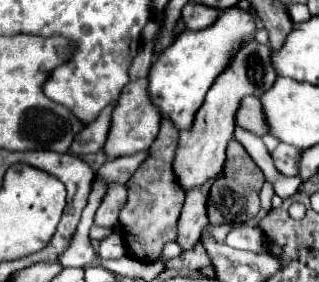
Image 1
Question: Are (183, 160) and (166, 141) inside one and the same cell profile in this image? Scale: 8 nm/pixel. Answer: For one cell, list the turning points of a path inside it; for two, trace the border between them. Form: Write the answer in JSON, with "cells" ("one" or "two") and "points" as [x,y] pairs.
{"cells":"two","points":[[180,133],[177,149],[175,154],[173,154],[172,169],[173,178],[176,180],[177,186],[185,194]]}

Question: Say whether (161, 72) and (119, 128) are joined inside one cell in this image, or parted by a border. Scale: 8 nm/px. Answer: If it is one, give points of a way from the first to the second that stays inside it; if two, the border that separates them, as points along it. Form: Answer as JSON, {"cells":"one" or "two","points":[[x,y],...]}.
{"cells":"two","points":[[147,78],[147,90],[150,101],[157,109],[157,112],[160,112],[163,119]]}

